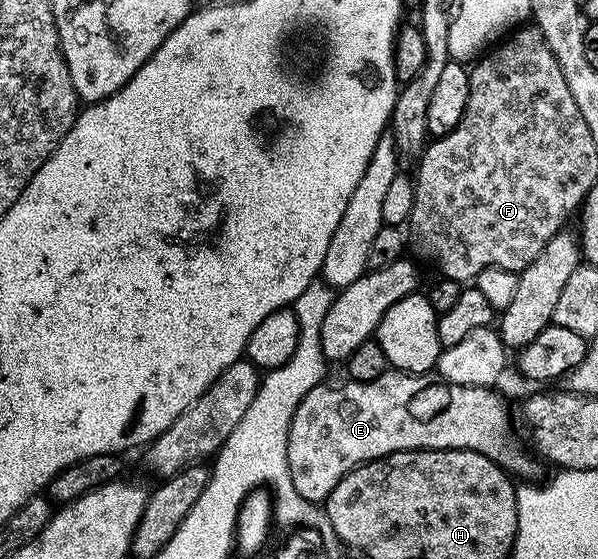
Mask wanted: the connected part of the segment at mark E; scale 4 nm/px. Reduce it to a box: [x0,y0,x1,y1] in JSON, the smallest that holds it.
[287,369,538,505]

